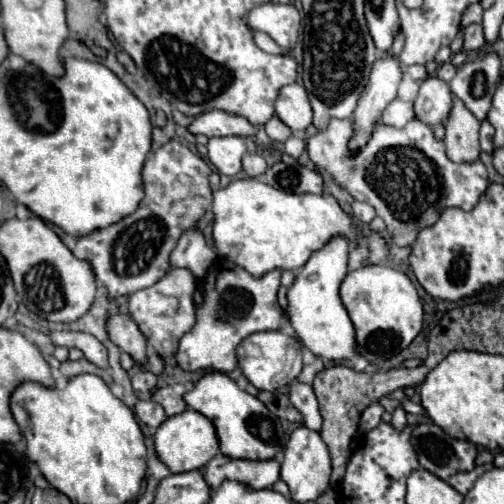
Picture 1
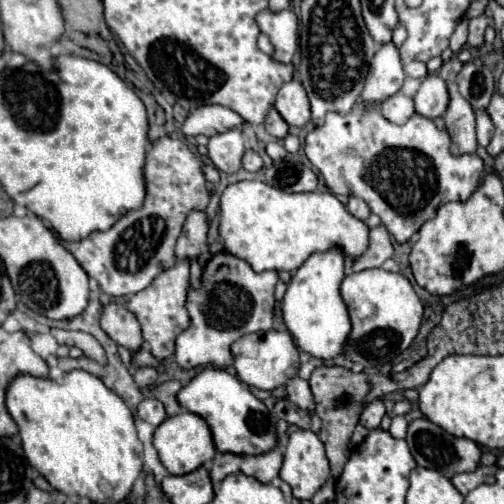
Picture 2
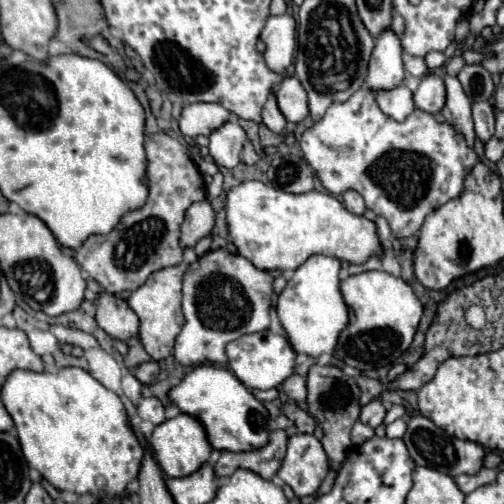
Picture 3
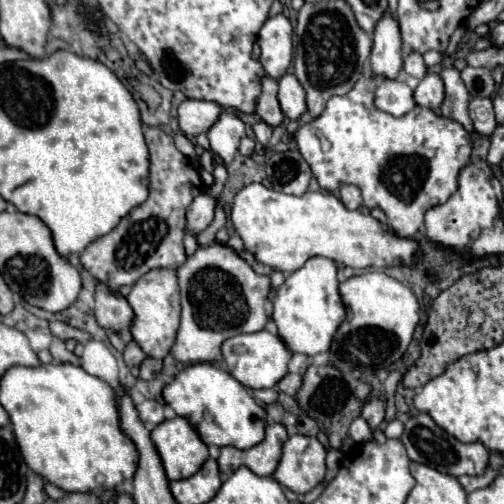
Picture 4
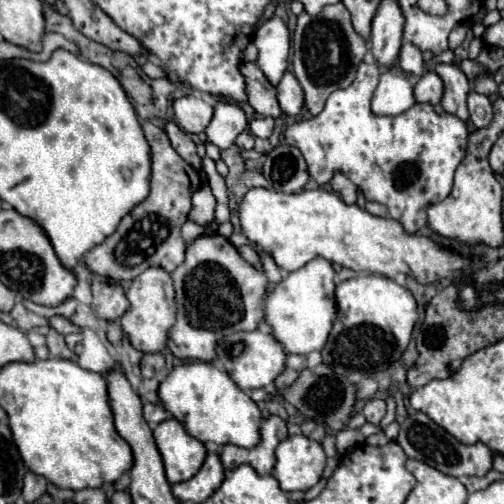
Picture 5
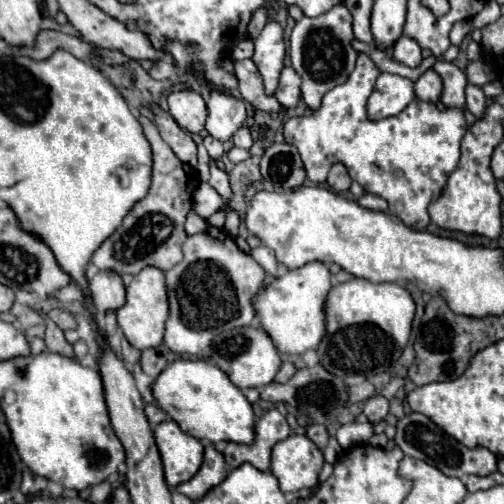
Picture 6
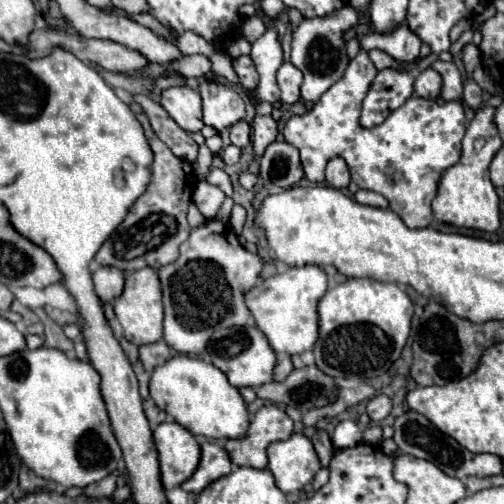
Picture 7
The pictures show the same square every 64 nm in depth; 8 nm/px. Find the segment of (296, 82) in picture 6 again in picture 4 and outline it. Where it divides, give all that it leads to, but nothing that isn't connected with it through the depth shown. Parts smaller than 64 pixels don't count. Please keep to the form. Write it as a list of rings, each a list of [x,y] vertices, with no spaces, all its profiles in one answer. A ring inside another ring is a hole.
[[[284,74],[278,80],[278,86],[278,102],[284,116],[288,116],[290,120],[298,120],[306,112],[306,94],[302,84],[294,74]]]

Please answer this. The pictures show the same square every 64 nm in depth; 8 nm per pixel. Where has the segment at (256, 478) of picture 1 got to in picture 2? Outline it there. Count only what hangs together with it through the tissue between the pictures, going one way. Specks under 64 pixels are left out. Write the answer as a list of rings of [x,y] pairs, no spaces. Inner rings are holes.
[[[276,444],[272,450],[258,456],[234,456],[230,452],[222,454],[222,460],[210,468],[210,478],[214,482],[224,480],[228,474],[244,472],[258,478],[260,482],[272,482],[282,466],[282,450]]]

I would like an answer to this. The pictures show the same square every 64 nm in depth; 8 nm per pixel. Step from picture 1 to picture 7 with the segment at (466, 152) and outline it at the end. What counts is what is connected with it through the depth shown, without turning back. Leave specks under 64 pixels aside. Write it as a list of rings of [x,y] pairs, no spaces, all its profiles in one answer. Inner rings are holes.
[[[436,60],[436,62],[432,62],[432,68],[444,80],[444,84],[442,84],[442,98],[444,100],[462,100],[462,86],[464,86],[464,82],[462,82],[462,74],[454,66],[454,62]]]

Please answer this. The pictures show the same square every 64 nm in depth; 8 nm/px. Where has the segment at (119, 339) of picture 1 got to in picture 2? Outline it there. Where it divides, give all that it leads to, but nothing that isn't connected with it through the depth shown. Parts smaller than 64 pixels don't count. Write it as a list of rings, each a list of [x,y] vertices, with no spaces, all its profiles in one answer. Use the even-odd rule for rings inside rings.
[[[108,302],[106,306],[102,306],[100,326],[120,346],[126,346],[132,352],[140,350],[140,346],[142,346],[140,324],[126,306],[122,306],[118,302]]]

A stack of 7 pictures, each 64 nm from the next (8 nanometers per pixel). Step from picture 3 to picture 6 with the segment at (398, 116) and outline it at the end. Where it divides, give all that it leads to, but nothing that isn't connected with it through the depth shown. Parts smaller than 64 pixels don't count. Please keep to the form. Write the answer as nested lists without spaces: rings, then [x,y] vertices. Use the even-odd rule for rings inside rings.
[[[382,72],[368,98],[368,120],[382,120],[404,110],[414,100],[414,82],[396,74]]]

